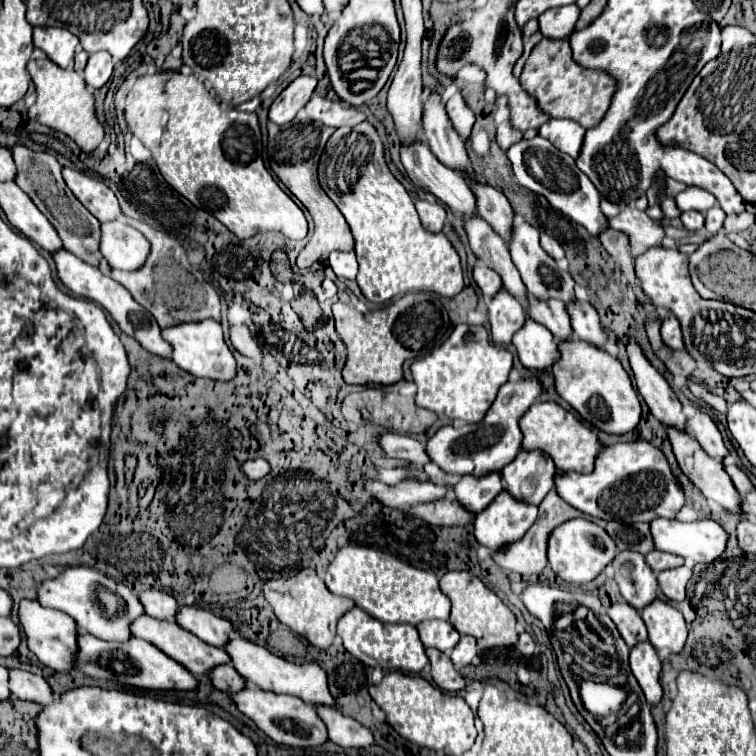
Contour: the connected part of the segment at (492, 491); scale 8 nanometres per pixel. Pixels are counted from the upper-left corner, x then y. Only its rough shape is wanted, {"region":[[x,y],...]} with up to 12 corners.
{"region":[[500,471],[462,477],[456,499],[474,513],[486,509],[502,489]]}

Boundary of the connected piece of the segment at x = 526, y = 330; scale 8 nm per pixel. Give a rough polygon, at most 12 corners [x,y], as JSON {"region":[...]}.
{"region":[[526,319],[514,333],[522,365],[552,367],[558,341],[544,325]]}

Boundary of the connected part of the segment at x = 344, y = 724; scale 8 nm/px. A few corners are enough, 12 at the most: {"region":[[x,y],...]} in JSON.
{"region":[[316,705],[340,747],[368,747],[372,733],[338,709]]}

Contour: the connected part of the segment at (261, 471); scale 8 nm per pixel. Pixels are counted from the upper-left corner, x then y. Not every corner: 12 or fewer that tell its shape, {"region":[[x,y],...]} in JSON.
{"region":[[264,459],[244,461],[240,471],[248,479],[262,479],[270,473]]}

